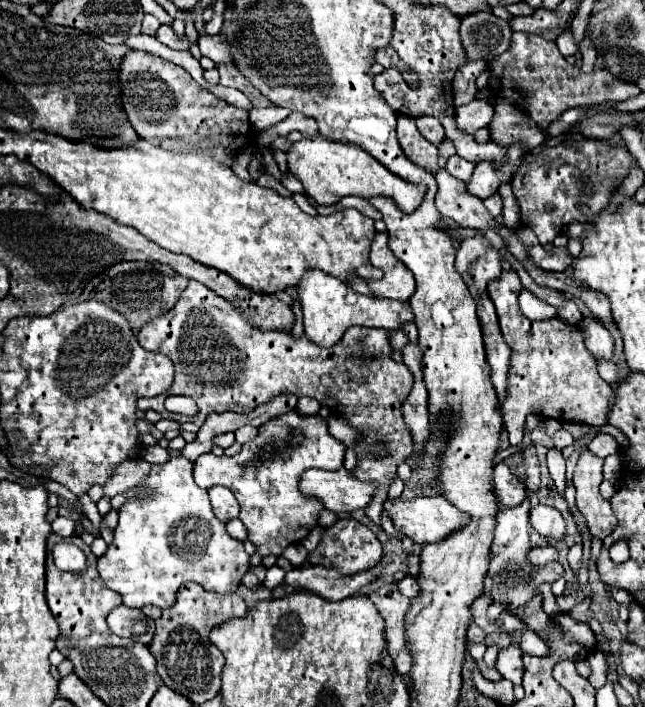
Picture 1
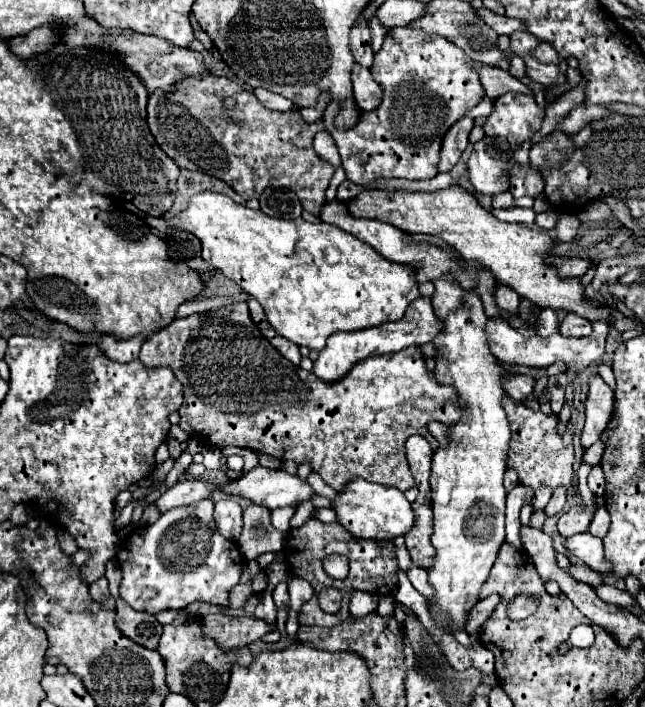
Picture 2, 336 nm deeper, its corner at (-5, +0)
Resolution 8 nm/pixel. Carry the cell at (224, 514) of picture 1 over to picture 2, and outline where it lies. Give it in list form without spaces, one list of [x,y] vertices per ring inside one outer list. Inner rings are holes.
[[[224,498],[218,500],[214,506],[214,522],[218,532],[228,540],[238,540],[242,532],[242,508],[236,500]]]

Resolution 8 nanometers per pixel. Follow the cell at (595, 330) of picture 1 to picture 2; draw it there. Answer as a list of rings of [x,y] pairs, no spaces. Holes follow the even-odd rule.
[[[570,312],[570,314],[566,314],[566,318],[560,324],[560,334],[562,336],[572,336],[572,338],[590,336],[592,334],[592,324],[586,318]]]

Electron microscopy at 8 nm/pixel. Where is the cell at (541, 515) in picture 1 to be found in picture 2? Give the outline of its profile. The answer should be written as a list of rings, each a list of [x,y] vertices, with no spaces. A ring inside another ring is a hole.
[[[584,532],[584,534],[576,534],[574,538],[566,538],[564,544],[566,544],[568,552],[578,556],[592,570],[596,570],[600,574],[610,574],[612,566],[604,558],[604,546],[602,546],[600,538],[592,536],[590,532]]]

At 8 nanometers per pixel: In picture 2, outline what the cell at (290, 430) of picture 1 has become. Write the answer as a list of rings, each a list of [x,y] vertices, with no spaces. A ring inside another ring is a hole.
[[[182,478],[174,486],[170,486],[166,492],[162,492],[154,504],[164,514],[170,508],[188,506],[202,498],[208,498],[212,490],[216,490],[214,482],[204,482],[198,478]]]

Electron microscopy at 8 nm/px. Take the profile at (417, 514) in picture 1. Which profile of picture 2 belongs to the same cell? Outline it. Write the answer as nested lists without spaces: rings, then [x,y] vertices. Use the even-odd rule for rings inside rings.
[[[354,478],[354,482],[348,482],[346,488],[332,500],[332,510],[336,512],[338,524],[350,530],[352,536],[364,540],[394,540],[396,536],[406,534],[414,524],[410,502],[400,490],[372,484],[364,478]]]

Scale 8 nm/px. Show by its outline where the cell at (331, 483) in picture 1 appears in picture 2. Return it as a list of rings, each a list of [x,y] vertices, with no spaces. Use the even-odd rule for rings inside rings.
[[[262,466],[252,468],[238,480],[218,486],[228,496],[240,496],[252,504],[262,504],[270,510],[300,504],[314,496],[308,482],[284,470],[268,470]]]

